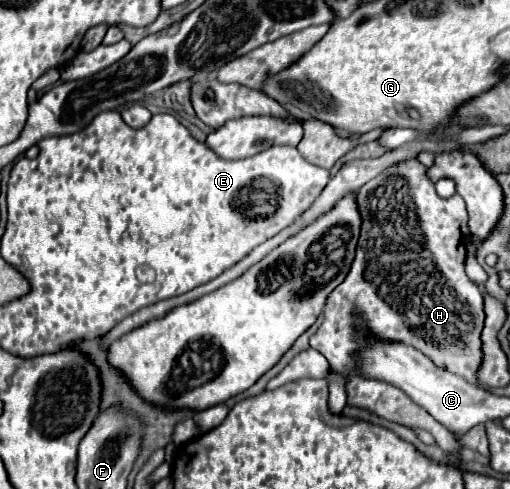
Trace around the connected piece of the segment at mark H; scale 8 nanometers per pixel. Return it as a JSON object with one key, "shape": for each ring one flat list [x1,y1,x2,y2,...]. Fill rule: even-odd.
{"shape":[[412,158,412,160,408,160,408,162,400,162,400,164,396,164,396,166,392,166,392,168,388,168,388,170,384,170,378,178,374,178,374,180,370,180,368,184,364,184,360,190,358,190,358,204,360,204,360,214,362,214,362,234,360,234,360,242,358,242,358,248,356,248,356,258,354,258,354,262,352,262,352,268,350,268,350,272,348,272,348,276,346,276,346,280,340,284,340,286,336,286,334,288,334,292,328,296,328,300,326,300,326,306,324,306,324,322,322,322,322,326,316,330,316,334,310,338,310,346,314,346,314,350,318,350,320,354,324,354,326,356,326,360,330,362,330,370,332,372,336,372,336,374,342,374,344,378,346,378,346,394,348,394,348,404,350,406,356,406,356,408,364,408,364,410,368,410,368,412,372,412,372,414,378,414,380,418,386,418,386,420,390,420,390,422,398,422,398,424,404,424,404,426,416,426,416,428,424,428,424,430,428,430,432,436,434,436,434,440,436,440,436,444,447,454,456,454,461,446,458,441,454,438,451,432,441,424,438,424,432,416,428,416,428,412,424,410,424,408,420,408,416,402,412,402,410,400,410,396,408,394,404,394,400,388,396,388,396,386,392,386,392,384,386,384,386,382,380,382,380,380,376,380,376,378,364,378,360,372,358,372,358,366,356,366,356,354,360,352,360,342,358,342,358,330,362,332,362,334,366,334,366,336,370,336,370,338,378,338,378,340,388,340,388,342,402,342,402,344,408,344,408,346,412,346,412,348,416,348,416,350,420,350,422,354,426,354,436,366,440,366,440,368,446,368,448,372,452,372,452,374,456,374,456,376,460,376,460,378,464,378,464,380,468,380,470,384,474,384,474,386,478,386,478,388,484,388,484,386,480,386,480,382,476,380,476,372,478,372,478,368,480,368,480,360,482,360,482,340,480,340,480,332,482,332,482,328,484,328,484,306,482,306,482,292,480,292,480,288,466,276,466,272,464,272,464,256,460,256,458,254,458,244,460,244,460,240,462,240,462,228,464,230,468,230,466,228,466,218,468,218,468,212,466,212,466,204,464,204,464,200,460,198,460,196,452,196,452,198,440,198,438,194,436,194,436,190,434,190,434,184,428,180,428,176,426,176,426,168,416,160,416,158],[414,242,424,242,424,248,418,248,418,252,416,252,416,248,414,248],[356,318,360,318,362,320,362,328,356,328,354,326,354,320]]}

